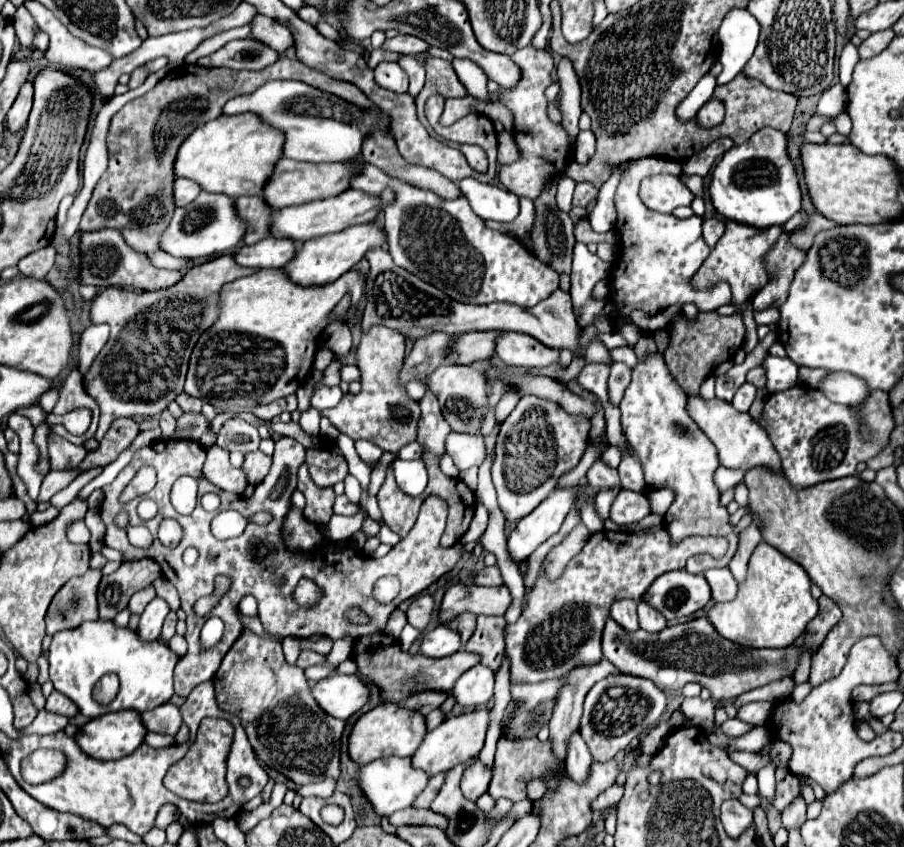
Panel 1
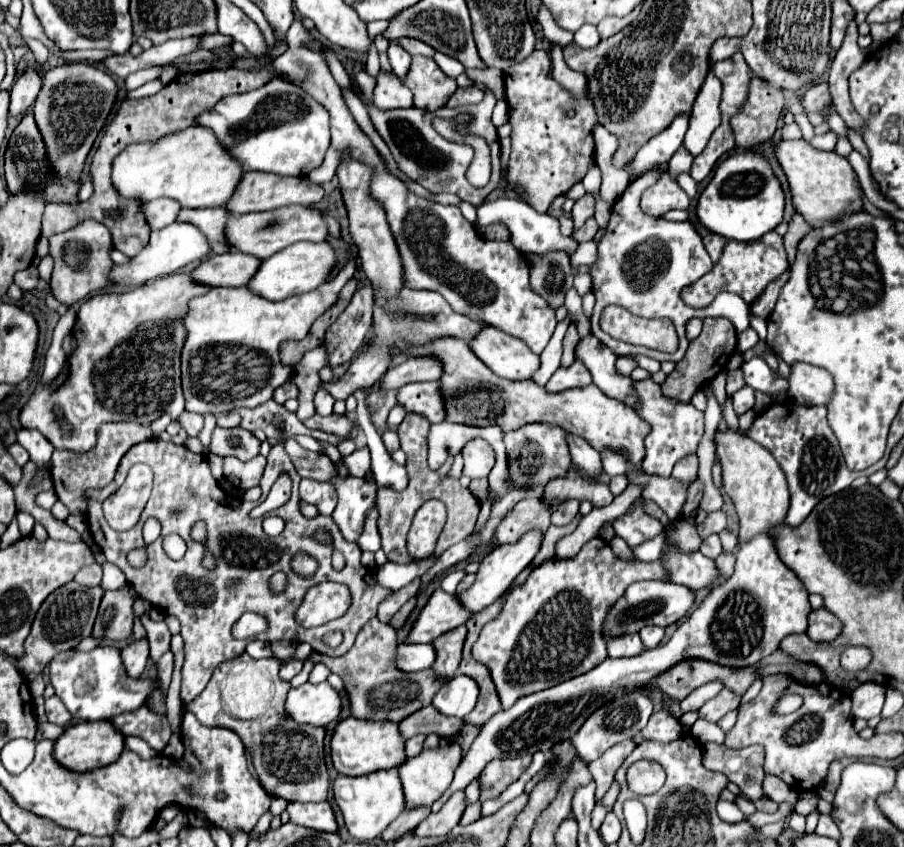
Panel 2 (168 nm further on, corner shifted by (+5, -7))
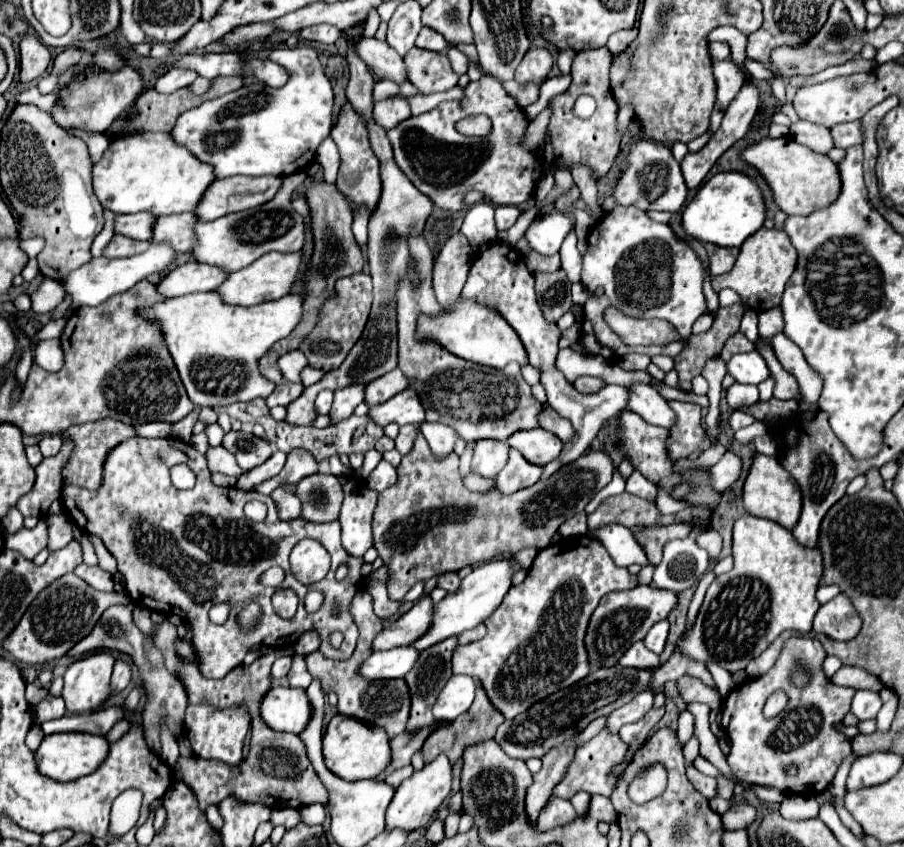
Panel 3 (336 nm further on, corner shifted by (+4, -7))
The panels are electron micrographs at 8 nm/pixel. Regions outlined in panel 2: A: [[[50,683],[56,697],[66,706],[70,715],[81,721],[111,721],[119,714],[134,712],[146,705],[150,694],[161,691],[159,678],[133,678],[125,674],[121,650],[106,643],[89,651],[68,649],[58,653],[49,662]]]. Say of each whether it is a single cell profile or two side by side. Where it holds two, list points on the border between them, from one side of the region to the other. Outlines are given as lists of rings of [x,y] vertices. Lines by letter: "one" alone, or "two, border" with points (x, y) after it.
A: one

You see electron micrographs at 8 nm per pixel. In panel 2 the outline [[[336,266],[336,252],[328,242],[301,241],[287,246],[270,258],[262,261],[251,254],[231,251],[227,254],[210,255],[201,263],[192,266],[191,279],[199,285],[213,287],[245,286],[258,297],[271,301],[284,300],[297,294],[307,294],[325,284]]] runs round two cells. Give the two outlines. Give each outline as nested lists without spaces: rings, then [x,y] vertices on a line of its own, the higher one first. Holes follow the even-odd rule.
[[[301,241],[287,246],[259,264],[258,271],[247,283],[247,288],[258,297],[271,301],[284,300],[297,294],[307,294],[325,284],[336,266],[336,252],[328,242]]]
[[[233,250],[227,254],[210,255],[190,268],[191,279],[211,288],[245,286],[262,262],[251,254]]]

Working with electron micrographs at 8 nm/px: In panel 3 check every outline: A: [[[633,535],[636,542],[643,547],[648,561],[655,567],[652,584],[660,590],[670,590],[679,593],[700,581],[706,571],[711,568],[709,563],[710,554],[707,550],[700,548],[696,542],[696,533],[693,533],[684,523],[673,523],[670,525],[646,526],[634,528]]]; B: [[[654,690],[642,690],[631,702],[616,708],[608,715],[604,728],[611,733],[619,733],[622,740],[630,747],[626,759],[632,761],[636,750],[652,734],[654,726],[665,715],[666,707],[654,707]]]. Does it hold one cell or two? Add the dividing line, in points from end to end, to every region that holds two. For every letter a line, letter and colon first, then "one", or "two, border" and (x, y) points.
A: two, border (692, 532), (687, 537), (670, 539), (664, 545), (662, 558), (656, 567)
B: two, border (654, 707), (651, 707), (636, 721), (624, 724), (618, 732)

